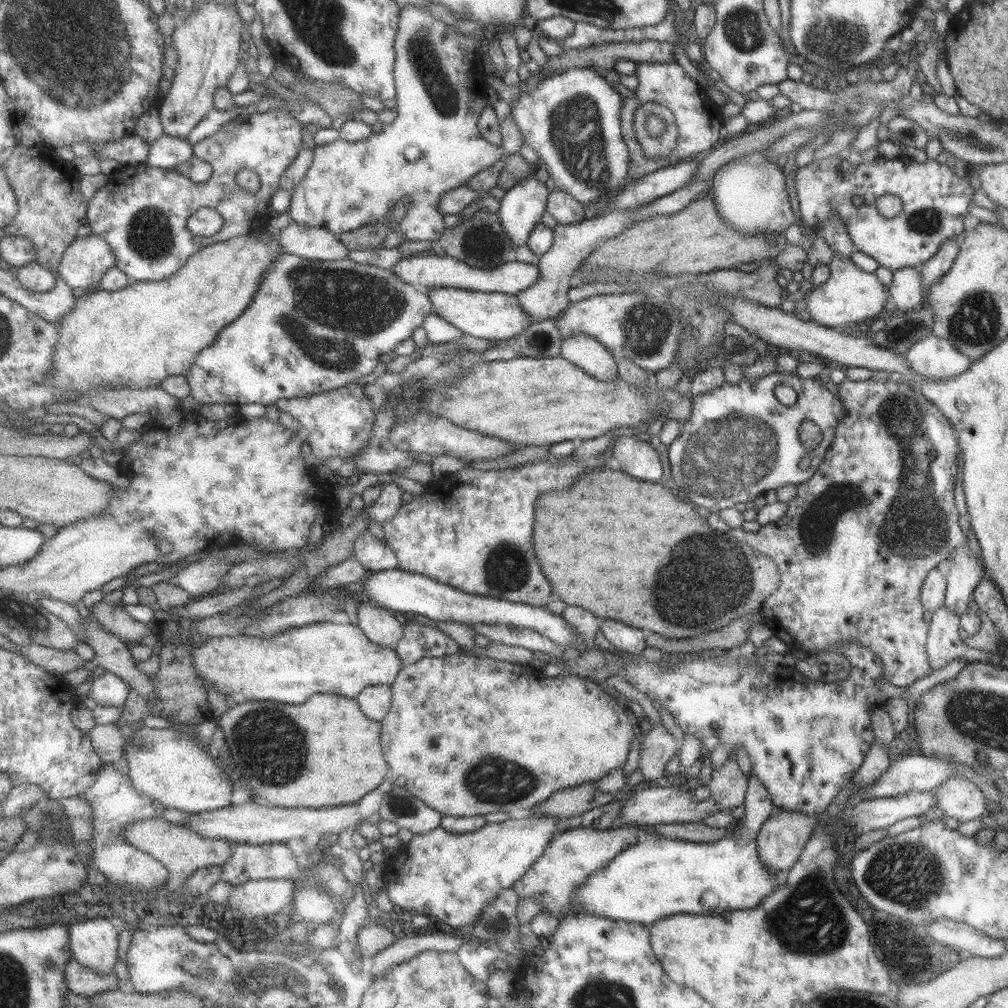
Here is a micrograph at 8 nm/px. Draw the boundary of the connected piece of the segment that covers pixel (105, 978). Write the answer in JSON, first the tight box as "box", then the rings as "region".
{"box":[65,959,121,997],"region":[[[75,959],[67,964],[65,975],[67,975],[67,985],[69,985],[71,992],[84,997],[101,994],[107,990],[116,991],[121,986],[121,980],[115,971],[103,975],[103,973],[99,973]]]}

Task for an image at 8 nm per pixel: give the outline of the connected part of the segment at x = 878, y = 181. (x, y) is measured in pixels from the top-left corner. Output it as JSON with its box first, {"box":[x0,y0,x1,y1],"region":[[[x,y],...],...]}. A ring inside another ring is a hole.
{"box":[793,155,974,270],"region":[[[878,155],[871,162],[859,162],[855,168],[845,159],[845,156],[829,156],[812,160],[807,165],[798,168],[793,173],[794,194],[799,201],[800,224],[808,233],[814,228],[822,228],[823,222],[836,216],[844,224],[854,250],[861,251],[871,257],[878,265],[889,270],[916,266],[936,254],[942,245],[950,239],[961,238],[963,233],[963,220],[968,213],[967,206],[974,196],[973,188],[967,180],[954,174],[951,168],[940,164],[935,159],[925,162],[915,162],[911,158],[887,159]],[[891,194],[897,196],[902,203],[902,210],[894,218],[882,218],[876,210],[876,199],[879,196]]]}

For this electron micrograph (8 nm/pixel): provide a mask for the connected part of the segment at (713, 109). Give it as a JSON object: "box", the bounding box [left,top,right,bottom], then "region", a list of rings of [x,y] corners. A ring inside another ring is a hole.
{"box":[620,61,722,180],"region":[[[635,61],[635,74],[633,75],[638,80],[637,87],[633,89],[634,97],[623,97],[623,104],[621,104],[620,109],[625,142],[631,155],[626,180],[639,179],[644,175],[647,176],[651,172],[660,170],[660,168],[676,165],[681,161],[689,160],[689,158],[695,159],[697,154],[706,154],[719,144],[721,139],[717,135],[717,131],[722,127],[719,106],[707,96],[701,86],[687,76],[687,73],[676,61],[670,63]],[[647,102],[655,102],[655,104],[666,106],[675,119],[678,130],[675,147],[665,157],[656,157],[655,159],[643,157],[643,149],[633,135],[631,125],[633,114],[639,106],[643,106]]]}

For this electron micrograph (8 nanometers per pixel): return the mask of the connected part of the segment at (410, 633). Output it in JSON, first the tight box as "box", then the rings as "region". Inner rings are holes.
{"box":[395,621,461,665],"region":[[[406,621],[404,637],[395,650],[405,665],[420,662],[427,657],[447,657],[461,652],[461,647],[445,632],[435,626]]]}

